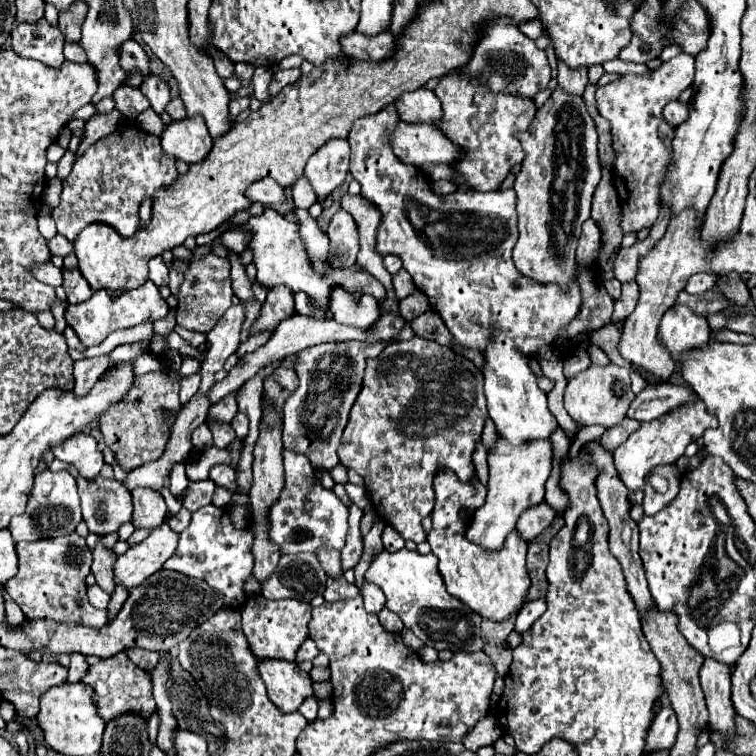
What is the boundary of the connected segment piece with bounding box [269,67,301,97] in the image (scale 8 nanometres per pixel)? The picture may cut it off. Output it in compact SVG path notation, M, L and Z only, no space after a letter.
M293 67L293 69L287 69L287 71L275 71L273 81L271 81L271 87L269 87L271 97L275 97L283 87L295 83L299 79L299 75L301 75L301 69L299 67Z

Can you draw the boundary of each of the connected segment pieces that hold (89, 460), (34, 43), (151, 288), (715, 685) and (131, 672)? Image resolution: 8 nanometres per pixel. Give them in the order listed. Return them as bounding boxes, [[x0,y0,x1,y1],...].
[[51,433,103,477],[11,21,65,69],[65,281,170,347],[699,659,735,737],[81,653,155,721]]

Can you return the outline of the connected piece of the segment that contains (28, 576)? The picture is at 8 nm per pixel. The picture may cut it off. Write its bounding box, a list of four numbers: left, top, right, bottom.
[5,533,107,627]

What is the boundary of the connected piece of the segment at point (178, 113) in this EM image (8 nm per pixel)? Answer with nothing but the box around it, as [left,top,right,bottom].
[165,97,187,119]

